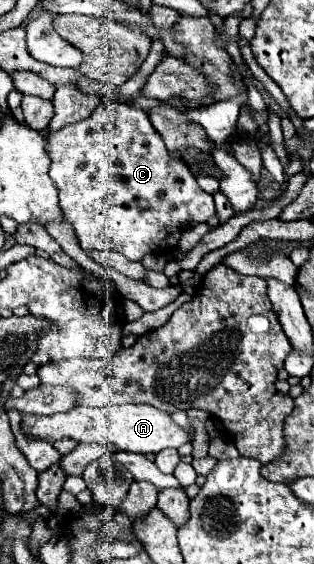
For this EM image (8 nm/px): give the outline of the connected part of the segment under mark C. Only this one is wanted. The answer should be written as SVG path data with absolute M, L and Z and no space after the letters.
M118 101L100 103L88 119L50 133L46 141L52 159L50 177L60 189L60 207L80 237L82 249L118 251L130 261L140 261L146 253L174 249L186 221L206 223L214 213L212 195L200 189L186 163L168 153L160 133L142 109Z

